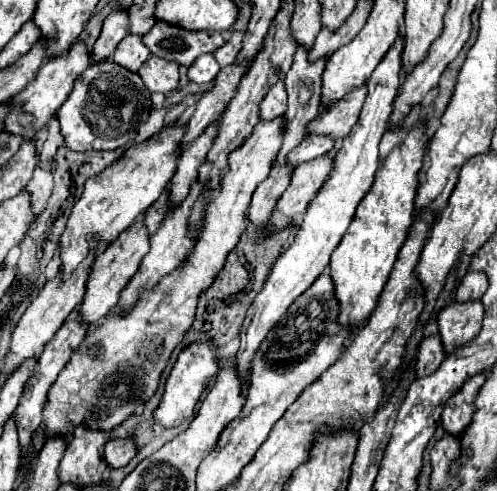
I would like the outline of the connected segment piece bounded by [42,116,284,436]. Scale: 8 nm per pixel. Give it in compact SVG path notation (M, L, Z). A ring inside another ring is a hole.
M284 116L260 120L254 132L234 152L230 152L228 172L222 176L220 192L214 196L214 204L210 204L210 212L204 222L204 232L186 264L176 268L170 276L164 276L152 292L142 292L142 300L126 314L126 318L106 316L96 324L94 332L90 328L86 340L80 344L78 352L48 392L48 404L42 412L46 436L70 436L74 426L80 422L110 432L132 416L140 404L146 404L154 396L172 350L182 342L182 336L194 320L198 292L214 280L214 272L222 268L228 252L246 230L246 208L252 194L258 184L266 180L284 142L282 120Z

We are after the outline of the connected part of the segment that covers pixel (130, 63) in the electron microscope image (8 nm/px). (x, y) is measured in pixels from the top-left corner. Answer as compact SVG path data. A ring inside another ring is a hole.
M128 34L116 48L112 60L124 68L130 68L130 70L138 70L146 58L150 56L150 50L146 48L142 36L138 34Z

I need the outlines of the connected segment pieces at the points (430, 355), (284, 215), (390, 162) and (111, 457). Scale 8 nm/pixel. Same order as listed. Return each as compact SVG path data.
M428 336L422 340L420 350L418 350L418 358L416 358L416 366L414 372L418 378L422 376L430 376L444 360L444 346L440 336Z
M328 152L314 160L308 160L306 164L300 164L300 168L292 172L292 182L280 196L270 216L270 222L274 224L276 230L286 228L292 222L292 218L298 216L302 218L308 204L322 190L332 170L334 170L334 156Z
M422 126L412 128L406 140L386 156L382 170L376 172L376 180L368 190L368 196L356 208L354 222L350 224L340 246L330 260L330 276L334 282L334 296L338 300L338 326L348 328L350 334L362 326L378 306L380 294L388 282L398 250L412 224L414 198L418 188L418 170L426 154L426 130Z
M132 436L114 438L106 444L106 460L112 468L126 466L136 456L136 442Z

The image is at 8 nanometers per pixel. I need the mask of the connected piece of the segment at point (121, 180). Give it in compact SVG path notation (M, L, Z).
M186 124L166 126L158 138L148 138L130 146L114 164L106 166L98 176L86 180L84 194L74 204L74 210L68 218L66 230L60 238L60 256L64 274L72 274L76 266L88 254L88 236L92 234L96 240L112 242L124 232L146 208L158 200L158 196L166 190L172 180L180 154L182 154L182 138L186 136Z

